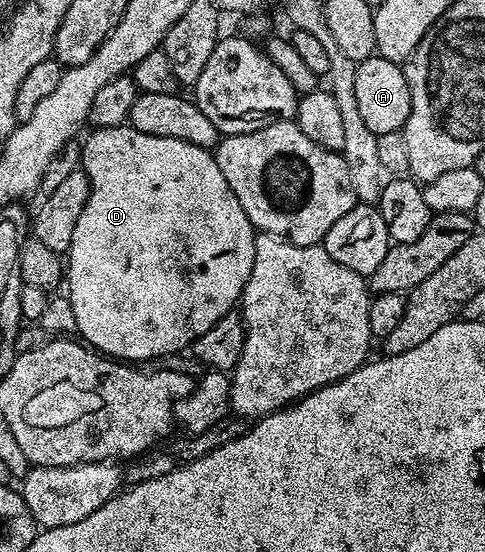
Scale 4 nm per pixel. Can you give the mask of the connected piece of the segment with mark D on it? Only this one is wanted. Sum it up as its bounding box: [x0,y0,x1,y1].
[66,123,256,362]

